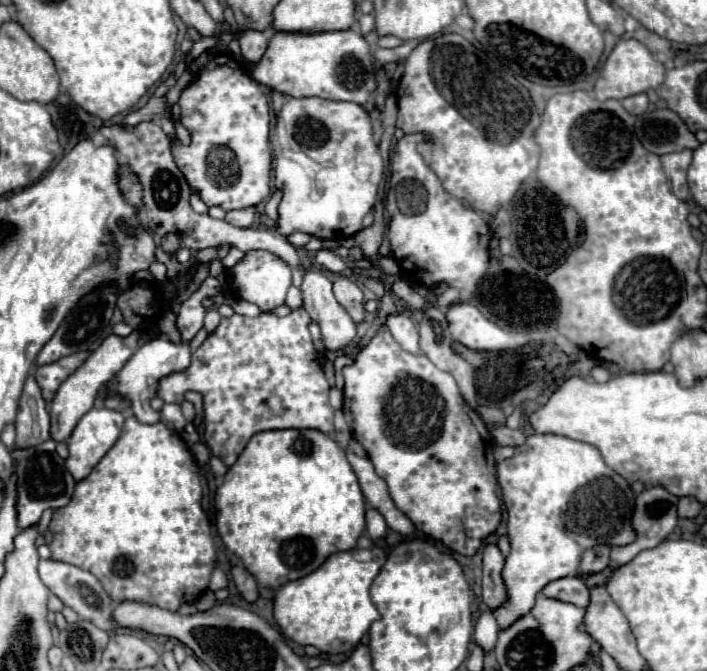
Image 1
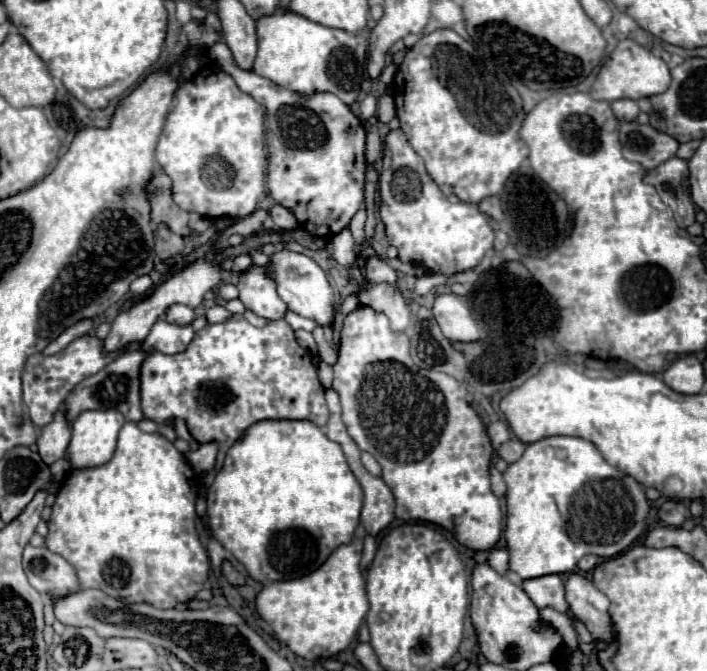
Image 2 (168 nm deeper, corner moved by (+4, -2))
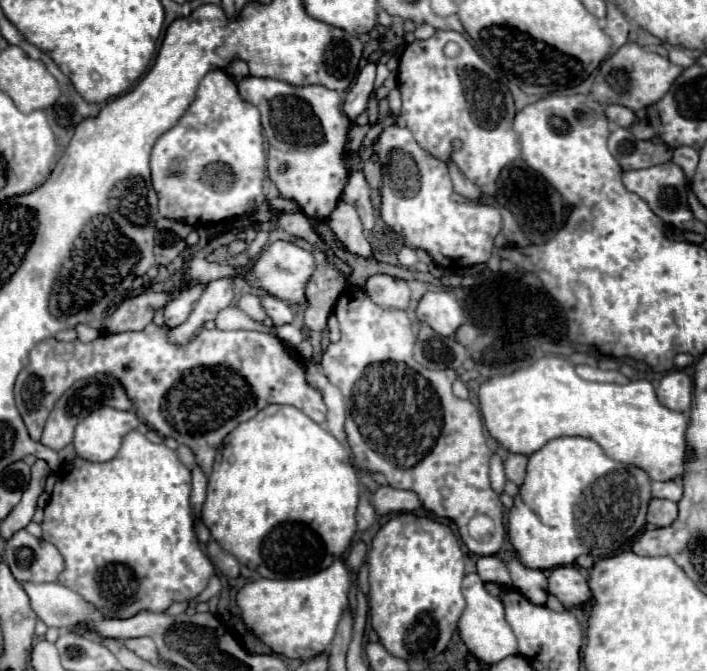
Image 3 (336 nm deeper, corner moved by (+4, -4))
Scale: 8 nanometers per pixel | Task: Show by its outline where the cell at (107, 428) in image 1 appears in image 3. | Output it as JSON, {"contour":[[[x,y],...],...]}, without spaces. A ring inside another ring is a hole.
{"contour":[[[97,408],[75,428],[73,446],[77,454],[91,462],[111,460],[127,432],[137,430],[139,418],[131,410]]]}

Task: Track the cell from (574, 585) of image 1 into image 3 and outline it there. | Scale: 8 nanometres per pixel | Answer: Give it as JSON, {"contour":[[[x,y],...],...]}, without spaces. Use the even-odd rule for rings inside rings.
{"contour":[[[511,560],[507,564],[513,586],[529,598],[533,604],[545,604],[547,600],[547,576],[541,570],[533,570],[523,566],[519,560]]]}

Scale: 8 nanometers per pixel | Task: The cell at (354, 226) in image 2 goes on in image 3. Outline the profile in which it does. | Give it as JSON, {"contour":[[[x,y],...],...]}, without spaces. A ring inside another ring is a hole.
{"contour":[[[339,200],[339,204],[335,206],[335,212],[331,212],[327,224],[349,252],[363,256],[363,258],[373,256],[371,246],[363,234],[363,226],[361,226],[355,206],[347,204],[345,200]]]}

